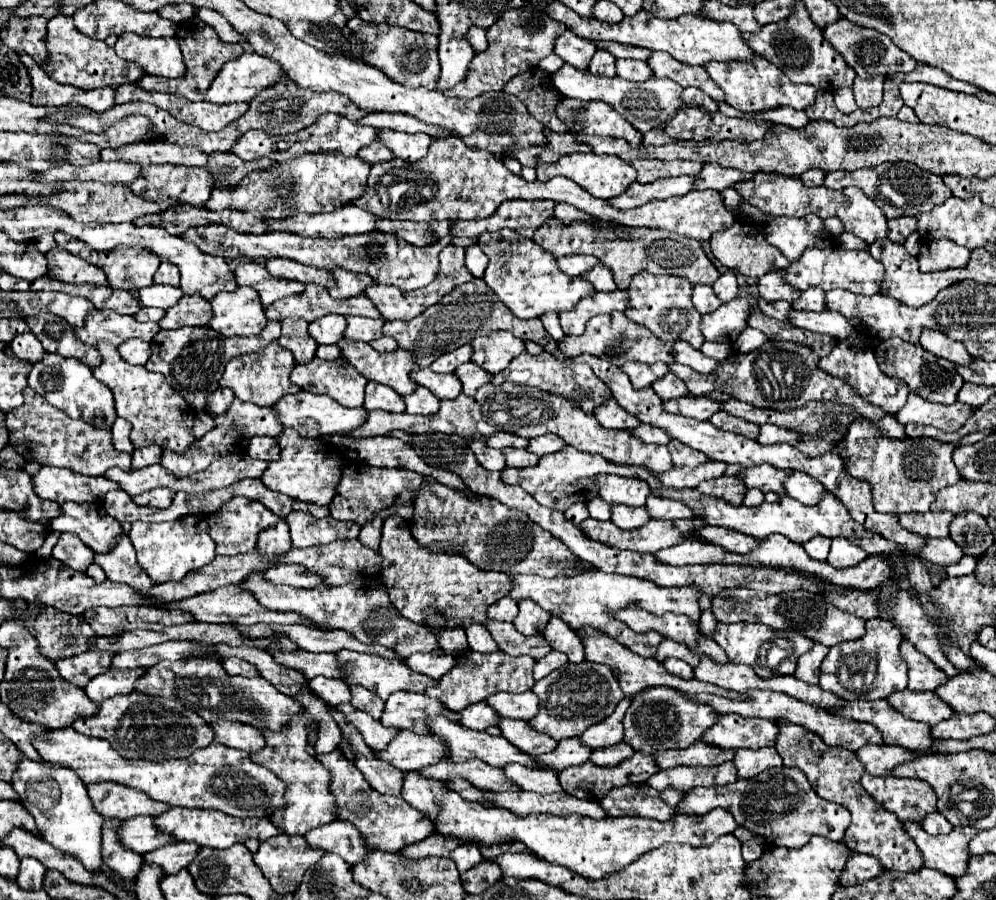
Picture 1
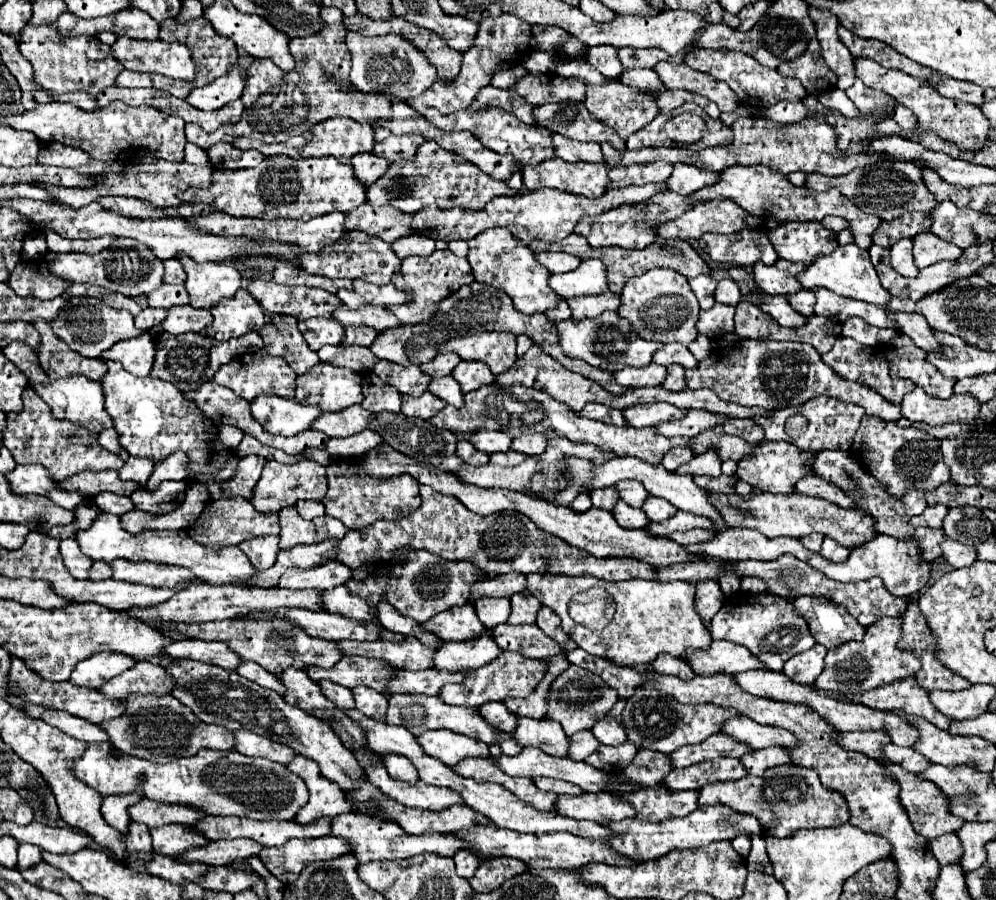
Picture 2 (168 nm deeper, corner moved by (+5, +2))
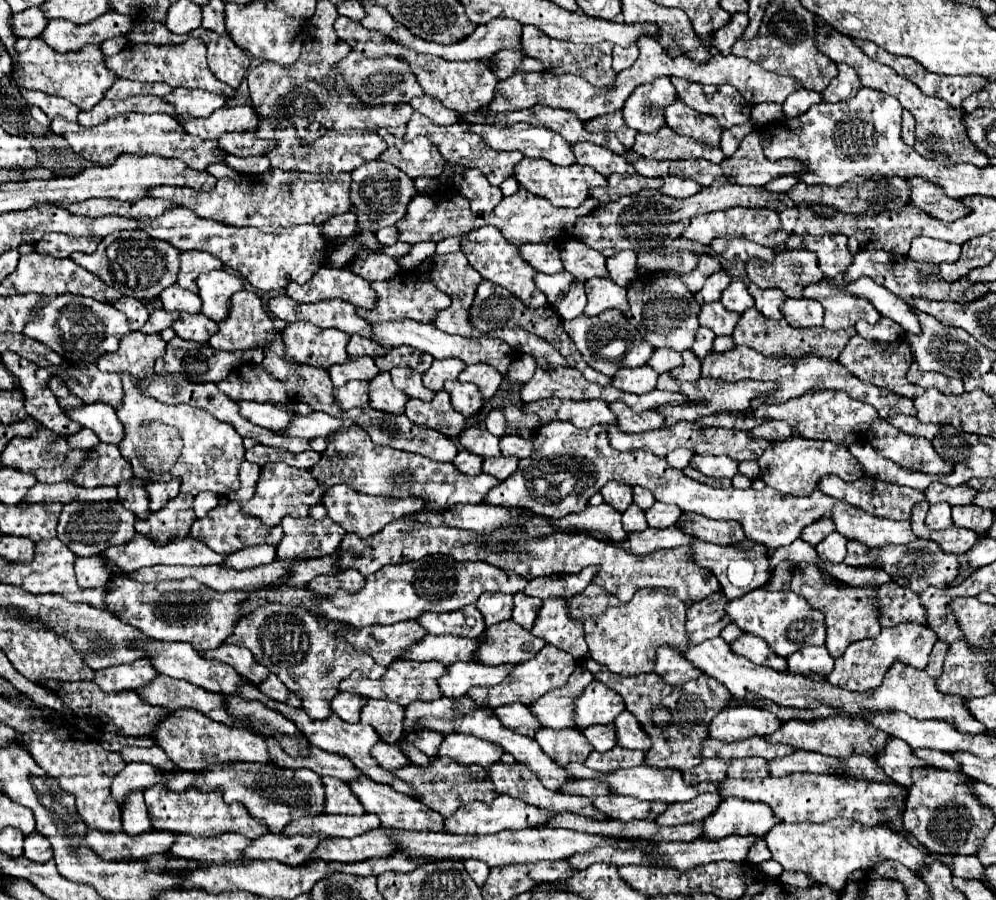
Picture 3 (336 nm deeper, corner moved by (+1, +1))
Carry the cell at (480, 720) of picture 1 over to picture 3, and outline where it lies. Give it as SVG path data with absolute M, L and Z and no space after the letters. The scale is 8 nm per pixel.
M514 703L508 707L498 707L494 709L494 715L500 719L500 723L520 735L526 735L530 739L534 739L536 731L542 727L540 721L536 721L536 715L532 715L532 711L526 705Z

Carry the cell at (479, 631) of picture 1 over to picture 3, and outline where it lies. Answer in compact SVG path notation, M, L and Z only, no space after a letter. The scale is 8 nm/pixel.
M474 605L452 613L424 613L418 623L430 635L462 635L462 637L480 637L486 631L484 619Z

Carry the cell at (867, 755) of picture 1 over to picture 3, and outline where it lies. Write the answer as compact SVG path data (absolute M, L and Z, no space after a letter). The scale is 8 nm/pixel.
M916 749L914 751L916 757L928 761L932 767L936 769L948 769L948 771L960 771L960 765L956 763L956 759L952 759L950 753L944 751L932 751L932 749Z

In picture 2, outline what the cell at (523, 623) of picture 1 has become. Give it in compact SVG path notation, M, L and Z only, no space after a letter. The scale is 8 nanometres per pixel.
M518 592L510 598L512 602L512 614L508 618L508 624L534 624L536 614L542 608L542 604L530 594L530 592Z

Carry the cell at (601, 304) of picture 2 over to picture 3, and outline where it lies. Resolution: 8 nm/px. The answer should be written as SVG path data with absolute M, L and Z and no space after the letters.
M596 277L586 281L586 315L600 315L606 309L618 309L622 313L628 311L628 299L626 299L626 287L616 285L614 281L606 277Z

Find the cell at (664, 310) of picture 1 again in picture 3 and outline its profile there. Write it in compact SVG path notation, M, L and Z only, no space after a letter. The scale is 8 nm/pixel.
M638 275L628 285L628 303L630 309L626 313L626 319L634 323L634 327L652 347L670 347L674 351L684 351L692 347L698 329L700 305L676 275Z

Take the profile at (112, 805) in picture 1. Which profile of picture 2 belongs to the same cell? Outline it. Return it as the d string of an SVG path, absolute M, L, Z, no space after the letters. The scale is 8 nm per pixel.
M142 798L140 802L132 804L128 808L128 814L134 822L142 822L146 826L164 826L164 824L184 824L190 826L194 824L204 812L192 808L192 806L182 806L182 804L164 804L156 800Z

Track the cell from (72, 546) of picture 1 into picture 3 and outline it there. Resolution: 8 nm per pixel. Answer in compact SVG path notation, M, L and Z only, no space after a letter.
M76 557L76 581L80 587L104 587L110 573L104 569L102 557Z

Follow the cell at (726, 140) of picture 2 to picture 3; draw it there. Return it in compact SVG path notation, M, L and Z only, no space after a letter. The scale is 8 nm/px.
M662 127L660 131L648 133L648 135L638 133L632 149L646 159L676 161L676 159L696 157L696 159L706 159L706 161L712 161L712 163L724 161L724 153L722 153L720 147L696 143L690 137L682 137L682 135L674 133L670 127Z

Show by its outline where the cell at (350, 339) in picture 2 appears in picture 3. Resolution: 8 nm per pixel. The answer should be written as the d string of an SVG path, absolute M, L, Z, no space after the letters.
M352 335L350 343L348 343L348 355L350 359L358 359L358 357L380 357L380 355L386 355L386 349L382 345L376 345L376 341L370 341L370 339L364 339L360 335Z

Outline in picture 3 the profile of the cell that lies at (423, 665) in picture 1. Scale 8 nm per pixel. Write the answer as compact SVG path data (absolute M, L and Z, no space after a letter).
M502 621L486 629L484 643L476 651L476 659L486 665L502 665L502 663L516 665L532 659L532 655L536 655L544 645L546 645L544 639L534 637L518 623Z

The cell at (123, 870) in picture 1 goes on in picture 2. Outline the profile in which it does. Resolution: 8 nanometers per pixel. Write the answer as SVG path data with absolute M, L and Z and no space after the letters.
M134 792L134 794L120 794L120 796L106 796L102 806L100 806L100 812L104 816L104 820L120 832L120 838L126 840L126 834L128 834L128 826L130 826L130 818L128 818L128 806L138 802L142 798L142 794Z

